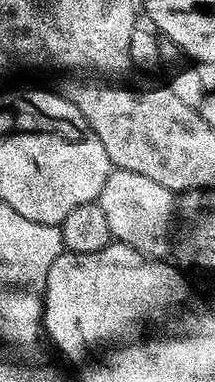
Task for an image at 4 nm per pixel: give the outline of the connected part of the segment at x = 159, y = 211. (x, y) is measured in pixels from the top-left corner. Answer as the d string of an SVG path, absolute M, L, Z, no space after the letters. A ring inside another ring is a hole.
M112 169L97 201L101 212L105 212L114 241L137 248L146 258L166 259L172 253L173 231L177 225L176 191L157 184L157 180L149 180L149 176Z

